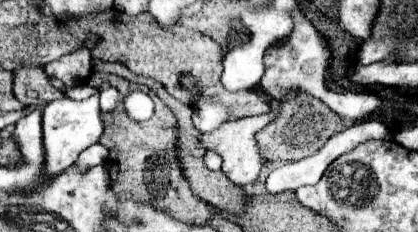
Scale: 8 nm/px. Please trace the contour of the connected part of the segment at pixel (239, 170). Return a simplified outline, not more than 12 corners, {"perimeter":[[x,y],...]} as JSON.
{"perimeter":[[270,112],[226,122],[200,134],[204,150],[222,156],[222,172],[238,186],[262,168],[254,134]]}

